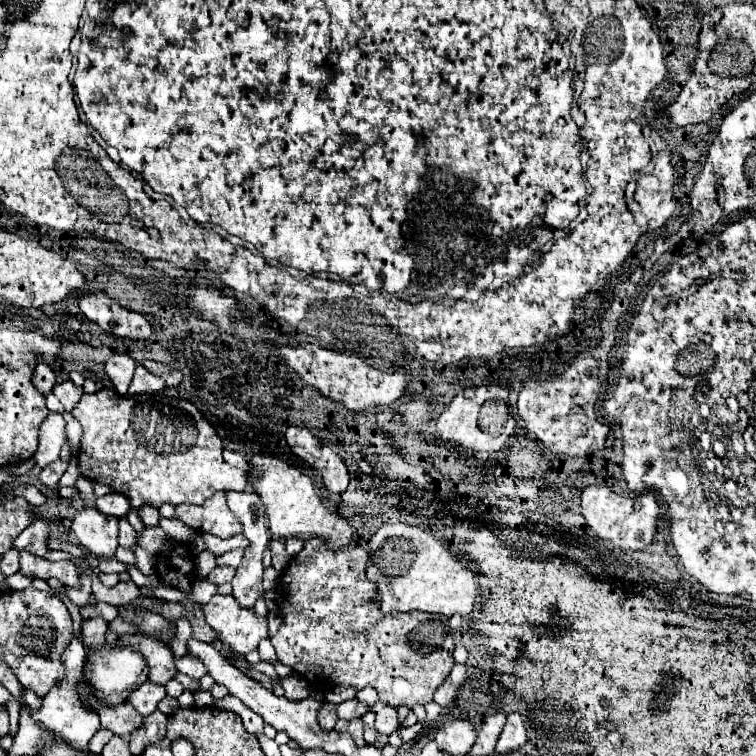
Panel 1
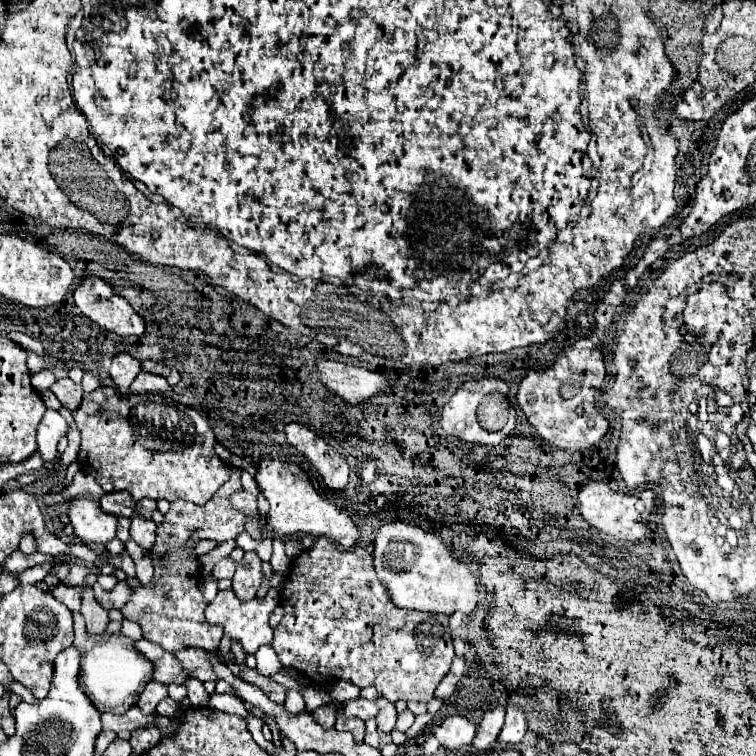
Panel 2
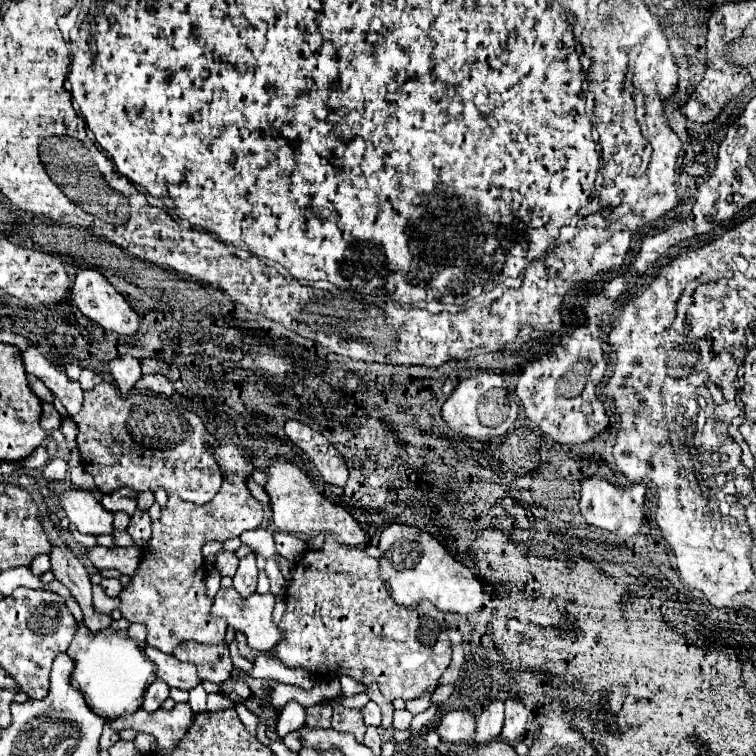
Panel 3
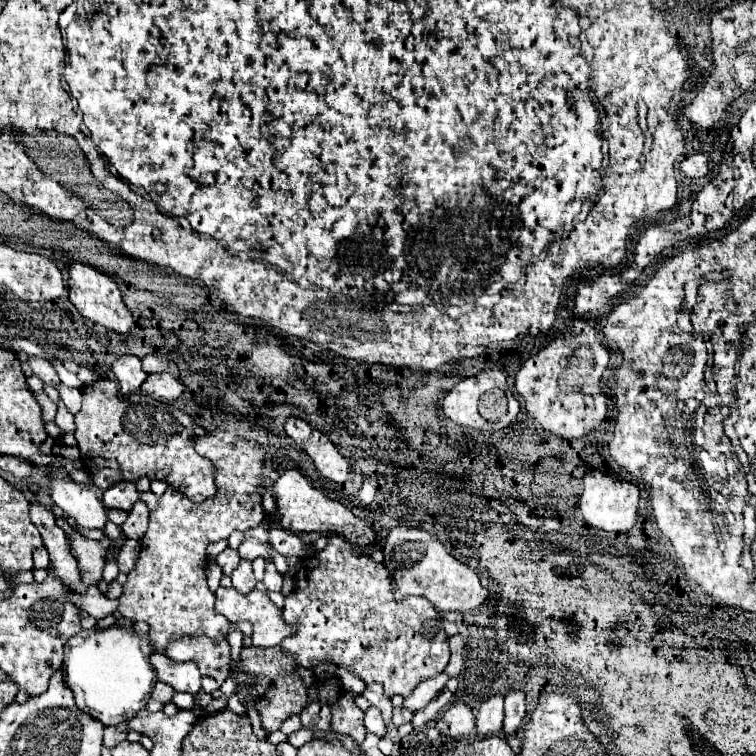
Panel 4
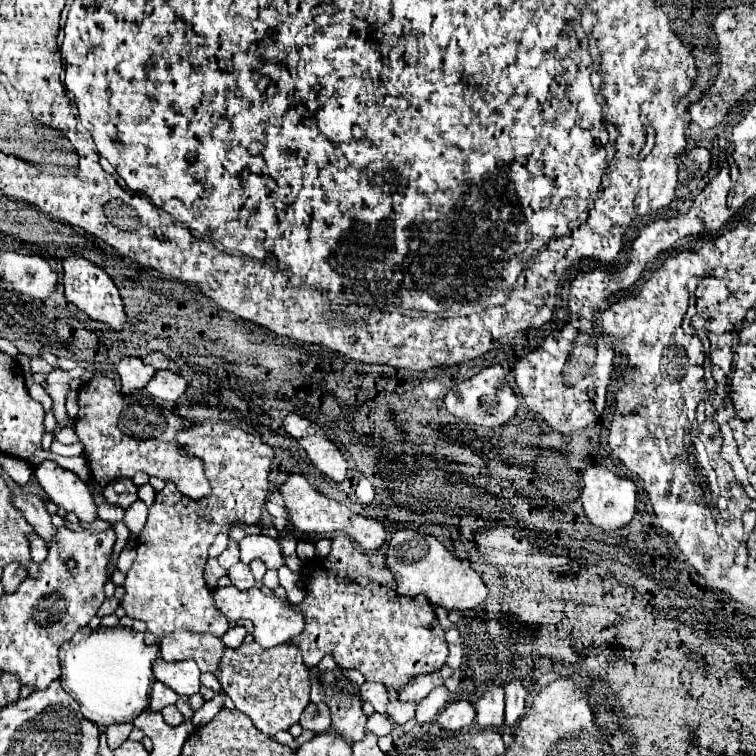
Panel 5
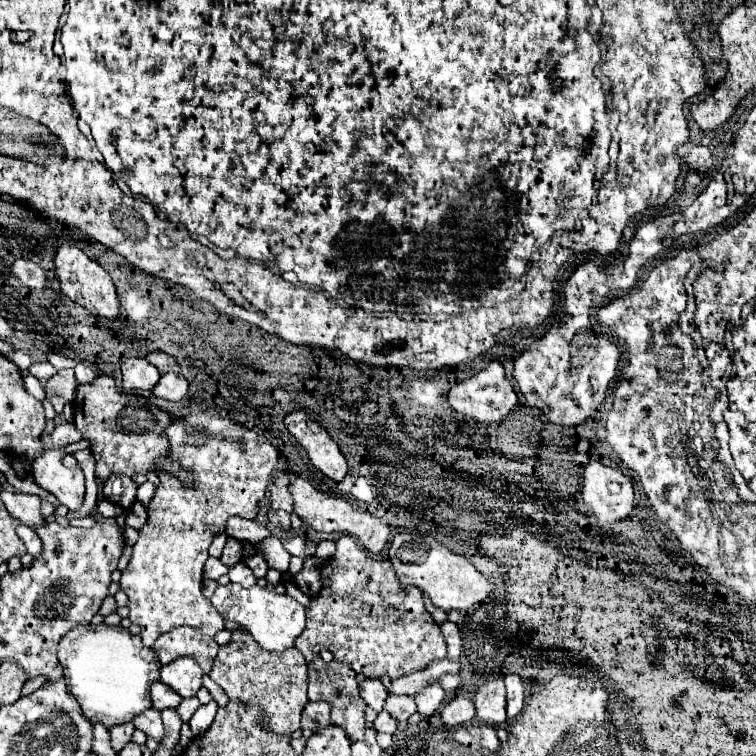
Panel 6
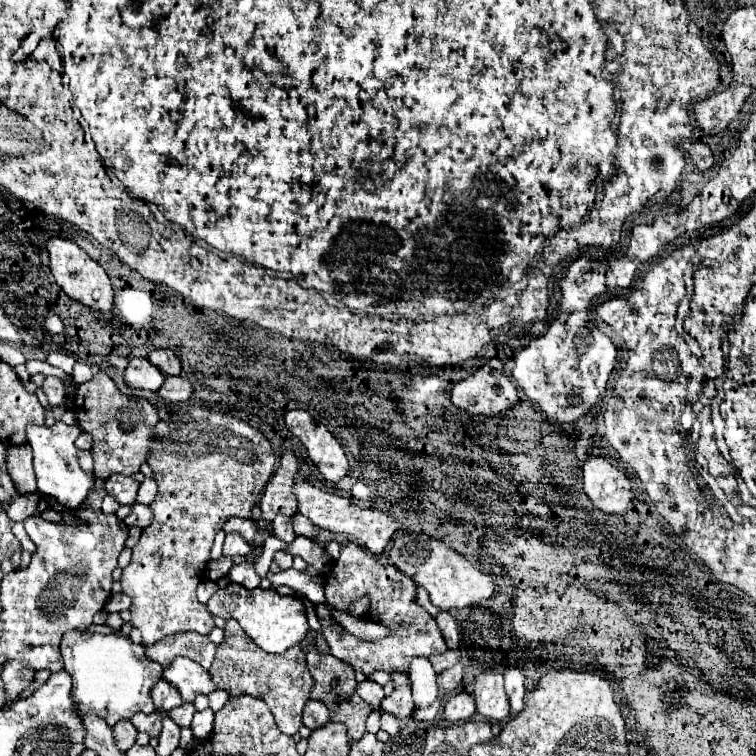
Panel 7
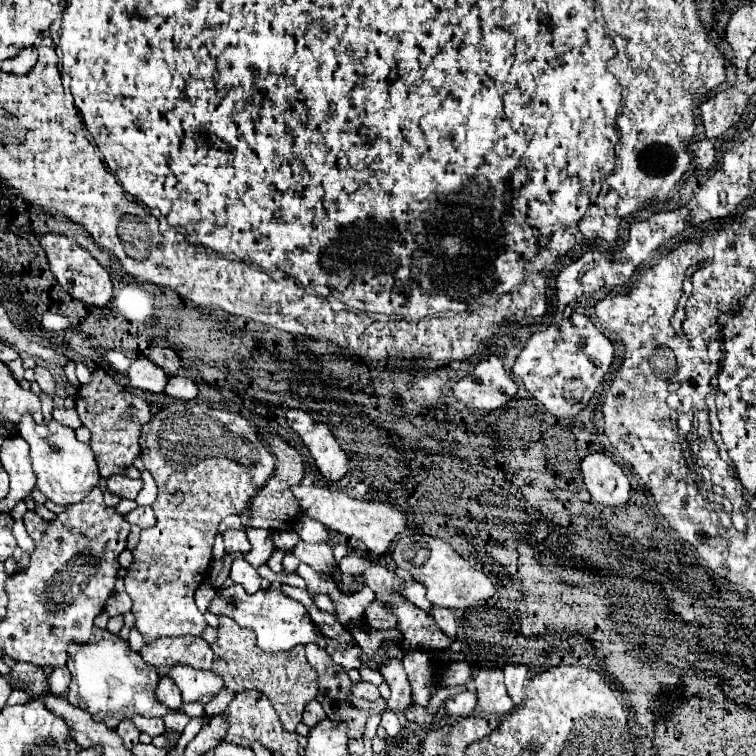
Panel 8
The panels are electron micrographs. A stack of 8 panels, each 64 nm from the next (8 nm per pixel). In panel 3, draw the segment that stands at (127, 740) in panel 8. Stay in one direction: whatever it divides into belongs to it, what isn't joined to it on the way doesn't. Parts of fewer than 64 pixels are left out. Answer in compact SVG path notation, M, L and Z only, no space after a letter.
M106 726L106 728L104 728L104 734L102 734L102 738L100 738L100 748L106 750L106 748L110 748L112 744L116 744L118 740L120 740L120 734L118 734L114 728Z

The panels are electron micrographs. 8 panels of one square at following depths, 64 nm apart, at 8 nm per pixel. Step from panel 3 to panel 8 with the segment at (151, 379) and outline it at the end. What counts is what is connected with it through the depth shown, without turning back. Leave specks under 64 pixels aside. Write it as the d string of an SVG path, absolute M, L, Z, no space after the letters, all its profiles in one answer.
M172 376L170 382L166 384L166 390L164 394L168 398L174 398L174 400L182 400L182 402L188 402L188 400L194 400L198 396L198 386L192 378L186 378L186 376Z

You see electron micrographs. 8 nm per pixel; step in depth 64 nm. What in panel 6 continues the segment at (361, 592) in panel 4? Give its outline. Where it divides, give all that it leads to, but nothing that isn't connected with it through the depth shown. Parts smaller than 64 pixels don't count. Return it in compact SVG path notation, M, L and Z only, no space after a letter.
M340 536L336 544L338 550L336 556L330 560L330 566L334 566L334 572L350 572L352 592L348 590L348 594L342 596L322 588L322 592L316 598L312 598L310 608L306 610L308 612L306 630L296 640L296 648L304 654L306 662L316 658L320 650L326 648L334 654L334 660L346 662L354 672L362 672L366 678L380 678L382 674L388 674L394 680L410 672L428 668L434 658L444 658L446 642L440 632L440 626L432 620L432 616L424 606L422 592L418 588L408 588L408 590L402 588L390 562L374 560L354 538Z

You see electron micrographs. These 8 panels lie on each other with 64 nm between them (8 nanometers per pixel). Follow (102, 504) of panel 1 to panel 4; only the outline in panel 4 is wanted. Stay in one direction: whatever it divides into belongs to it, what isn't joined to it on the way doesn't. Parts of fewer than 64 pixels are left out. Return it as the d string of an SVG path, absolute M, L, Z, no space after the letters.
M118 482L118 484L110 486L110 490L106 490L104 498L102 498L106 508L118 508L118 510L126 510L126 512L130 512L130 508L134 506L136 500L138 500L138 490L136 490L134 482Z

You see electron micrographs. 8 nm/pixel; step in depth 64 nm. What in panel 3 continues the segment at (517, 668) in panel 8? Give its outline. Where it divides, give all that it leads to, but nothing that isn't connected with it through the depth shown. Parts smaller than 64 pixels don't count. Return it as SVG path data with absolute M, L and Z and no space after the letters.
M508 698L506 700L506 720L504 728L500 734L500 740L514 744L526 734L526 720L528 720L528 710L518 698Z

